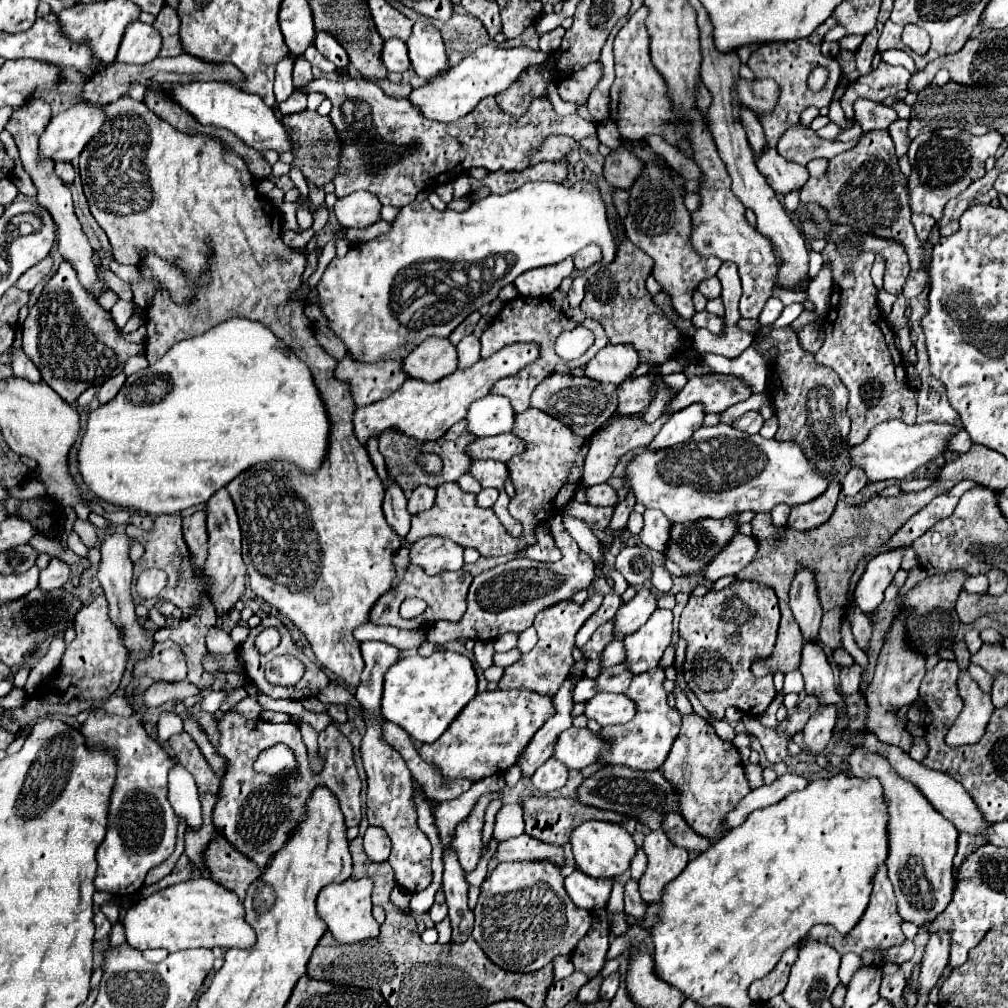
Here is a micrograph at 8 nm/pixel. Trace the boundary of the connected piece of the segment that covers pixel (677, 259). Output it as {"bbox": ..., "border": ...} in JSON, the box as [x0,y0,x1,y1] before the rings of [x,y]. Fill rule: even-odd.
{"bbox":[625,162,721,318],"border":[[[647,162],[643,174],[629,190],[629,214],[625,218],[625,234],[627,238],[639,246],[645,254],[655,260],[653,278],[661,284],[663,292],[671,296],[675,310],[683,318],[691,318],[695,314],[693,308],[693,292],[697,290],[699,282],[717,274],[721,260],[715,256],[699,256],[689,246],[683,246],[683,226],[681,220],[691,220],[689,210],[683,204],[683,178],[679,174],[669,174],[667,170],[659,168],[657,164]]]}

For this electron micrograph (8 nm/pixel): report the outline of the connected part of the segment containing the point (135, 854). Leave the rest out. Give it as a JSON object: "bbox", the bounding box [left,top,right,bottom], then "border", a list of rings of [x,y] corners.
{"bbox":[81,712,179,896],"border":[[[95,712],[89,714],[81,732],[89,744],[115,748],[119,760],[117,782],[109,806],[107,836],[97,848],[95,888],[113,896],[131,896],[141,890],[147,872],[165,862],[175,850],[179,820],[167,800],[167,772],[175,764],[175,758],[147,736],[139,714],[121,718]]]}

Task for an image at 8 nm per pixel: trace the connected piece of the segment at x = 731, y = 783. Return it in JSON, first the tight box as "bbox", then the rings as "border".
{"bbox":[661,712,751,840],"border":[[[697,712],[683,714],[681,732],[675,738],[675,744],[661,770],[679,792],[681,814],[687,824],[691,824],[697,834],[711,840],[723,838],[721,834],[727,812],[731,812],[731,808],[735,808],[735,804],[739,804],[739,800],[751,792],[737,748],[731,742],[721,740],[711,722]]]}

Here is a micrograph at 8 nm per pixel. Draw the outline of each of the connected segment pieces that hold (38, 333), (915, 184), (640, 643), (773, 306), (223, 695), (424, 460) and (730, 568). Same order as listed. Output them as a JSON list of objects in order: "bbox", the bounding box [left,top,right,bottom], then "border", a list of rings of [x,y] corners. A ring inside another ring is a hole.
[{"bbox":[23,262,141,404],"border":[[[63,262],[57,274],[43,288],[37,304],[29,310],[23,324],[23,352],[39,368],[43,382],[49,384],[63,400],[73,404],[87,388],[97,388],[103,380],[123,372],[125,360],[139,354],[141,346],[129,344],[119,336],[111,314],[85,292],[73,266]]]},{"bbox":[907,128,1003,220],"border":[[[941,128],[917,136],[907,152],[913,166],[909,176],[909,196],[913,212],[929,214],[935,220],[939,220],[945,204],[951,198],[957,198],[961,192],[969,188],[973,180],[979,180],[985,174],[985,160],[991,158],[1003,142],[1003,134],[999,132],[973,136],[969,130],[961,128]]]},{"bbox":[623,608,673,674],"border":[[[657,608],[647,620],[647,624],[643,624],[643,628],[633,632],[631,636],[625,636],[623,640],[627,650],[625,662],[629,662],[633,674],[643,674],[659,666],[661,656],[671,642],[673,634],[671,622],[673,622],[671,610]]]},{"bbox":[759,298,783,324],"border":[[[771,298],[767,300],[761,316],[759,316],[759,324],[773,324],[779,316],[781,316],[781,310],[783,310],[783,302],[779,298]]]},{"bbox":[202,691,230,713],"border":[[[212,691],[203,700],[202,710],[214,713],[220,709],[221,705],[229,698],[230,694],[226,691]]]},{"bbox":[419,452,443,474],"border":[[[419,452],[419,466],[427,474],[435,474],[435,472],[439,472],[439,468],[443,468],[443,464],[439,464],[439,456],[425,454],[425,452]]]},{"bbox":[703,534,759,582],"border":[[[735,534],[729,546],[707,564],[707,568],[703,570],[703,576],[715,582],[721,576],[739,574],[743,566],[751,564],[757,550],[759,550],[759,540],[755,540],[753,534],[751,536]]]}]

